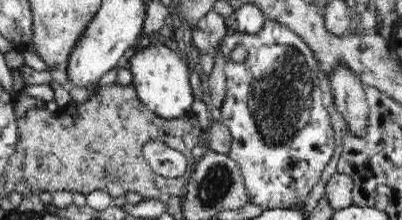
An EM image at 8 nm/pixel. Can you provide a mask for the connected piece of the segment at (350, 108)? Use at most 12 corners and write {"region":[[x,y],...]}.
{"region":[[339,65],[330,83],[349,135],[365,138],[370,106],[361,79]]}

